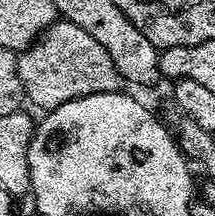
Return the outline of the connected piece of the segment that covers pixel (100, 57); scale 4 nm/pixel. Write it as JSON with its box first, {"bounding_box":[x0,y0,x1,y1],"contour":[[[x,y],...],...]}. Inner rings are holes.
{"bounding_box":[17,21,125,112],"contour":[[[66,21],[52,23],[30,47],[18,52],[17,58],[26,102],[36,103],[44,112],[81,97],[122,92],[125,87],[123,74],[113,65],[113,57],[109,57],[105,48],[94,37],[89,37],[81,25]]]}

